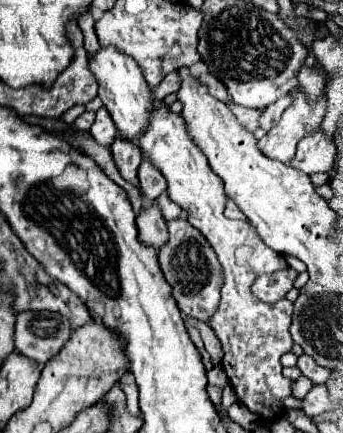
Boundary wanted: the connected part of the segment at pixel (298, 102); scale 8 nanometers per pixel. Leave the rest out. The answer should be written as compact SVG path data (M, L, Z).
M291 91L293 105L283 113L281 121L267 131L263 139L259 139L259 151L271 159L277 159L281 163L291 163L295 157L295 145L297 141L307 135L307 131L313 131L321 125L325 111L327 111L327 97L321 95L317 103L309 105L299 91Z

